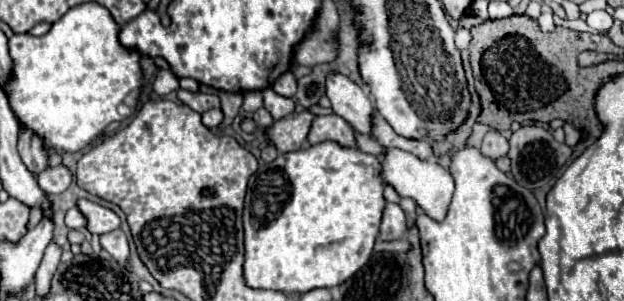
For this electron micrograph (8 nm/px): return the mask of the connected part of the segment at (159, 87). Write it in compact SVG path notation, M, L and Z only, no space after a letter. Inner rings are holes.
M161 69L161 71L157 73L157 79L155 79L153 83L153 91L155 91L157 95L165 97L167 93L171 93L171 91L179 91L179 81L177 81L177 77L175 77L171 71Z

